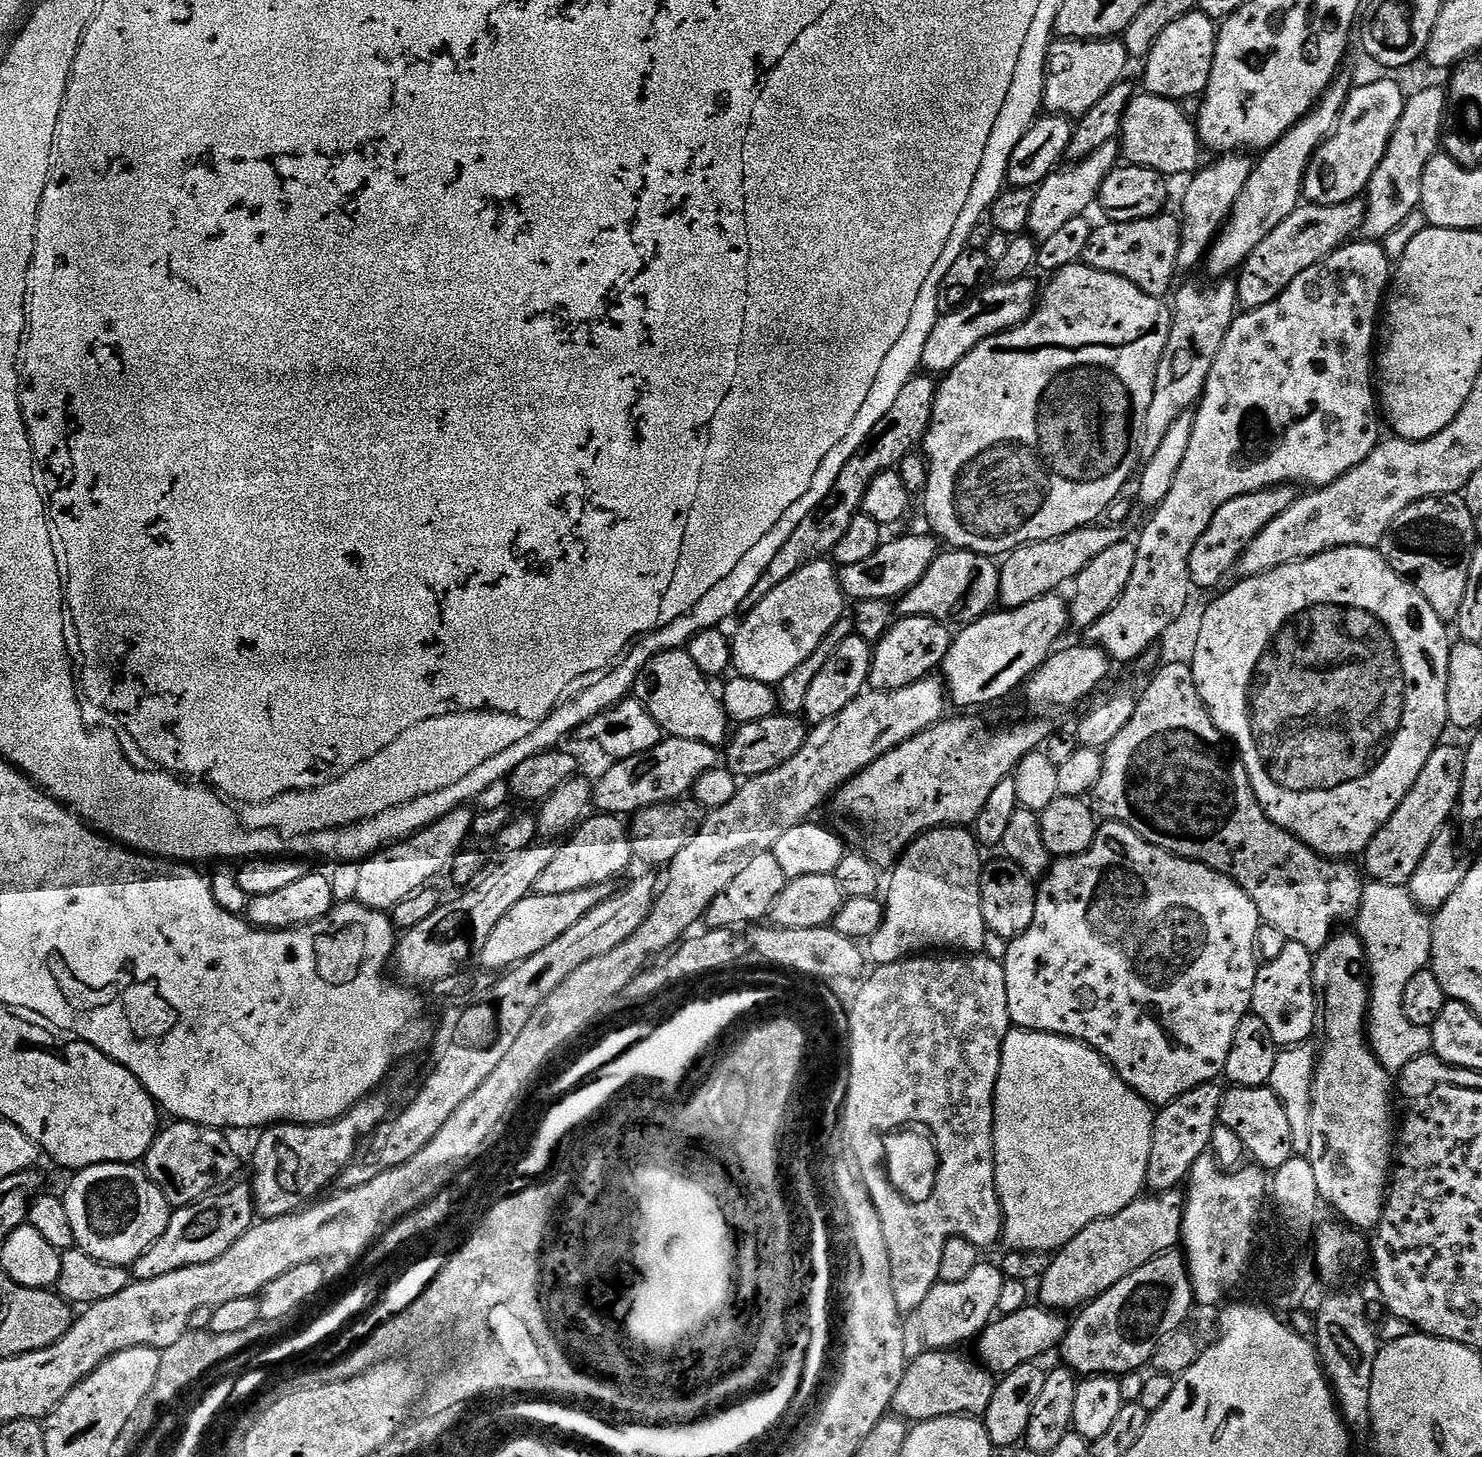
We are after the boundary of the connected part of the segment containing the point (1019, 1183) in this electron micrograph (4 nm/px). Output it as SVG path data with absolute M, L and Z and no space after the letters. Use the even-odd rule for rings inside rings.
M1023 1030L1009 1031L1007 1039L1004 1040L1004 1054L1000 1059L995 1105L992 1160L996 1164L996 1193L1000 1199L1000 1208L1004 1211L1002 1240L1014 1251L1055 1253L1071 1242L1086 1226L1090 1226L1095 1220L1118 1214L1141 1195L1148 1178L1148 1163L1152 1154L1154 1112L1148 1101L1141 1100L1134 1089L1126 1086L1126 1082L1122 1082L1119 1074L1093 1048L1079 1044L1076 1040L1068 1040L1065 1036Z

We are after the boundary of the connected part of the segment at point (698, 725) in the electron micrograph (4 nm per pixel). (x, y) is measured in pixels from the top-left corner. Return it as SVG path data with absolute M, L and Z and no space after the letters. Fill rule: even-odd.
M687 650L662 651L646 664L636 680L634 696L647 710L665 737L690 739L720 746L730 736L730 721L724 713L721 697L712 693L709 677L694 666Z

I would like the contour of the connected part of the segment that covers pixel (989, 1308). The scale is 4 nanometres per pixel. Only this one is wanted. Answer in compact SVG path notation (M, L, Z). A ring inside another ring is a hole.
M980 1262L962 1282L939 1281L923 1300L919 1311L923 1317L925 1345L932 1350L950 1350L987 1328L999 1311L1006 1276L992 1264Z

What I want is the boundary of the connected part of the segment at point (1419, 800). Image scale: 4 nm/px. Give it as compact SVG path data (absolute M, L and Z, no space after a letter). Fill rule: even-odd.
M1438 746L1416 784L1406 798L1394 810L1394 814L1374 834L1374 838L1362 853L1362 868L1377 884L1407 885L1416 875L1420 863L1430 850L1436 836L1445 831L1444 823L1457 811L1464 774L1464 752L1456 748Z

